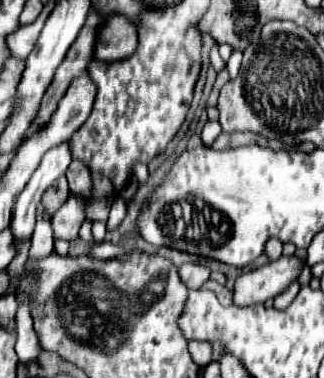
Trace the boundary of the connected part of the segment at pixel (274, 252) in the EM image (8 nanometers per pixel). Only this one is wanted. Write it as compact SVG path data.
M271 238L265 244L265 253L271 261L275 261L282 256L283 244L277 238Z

